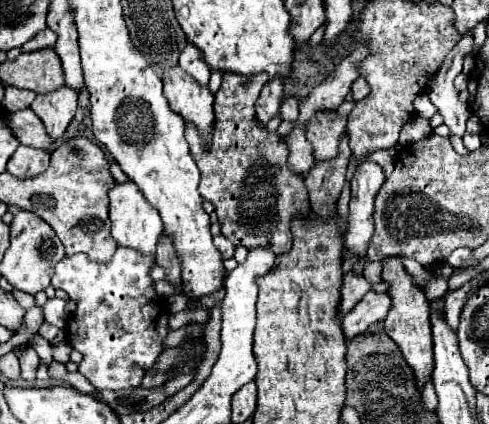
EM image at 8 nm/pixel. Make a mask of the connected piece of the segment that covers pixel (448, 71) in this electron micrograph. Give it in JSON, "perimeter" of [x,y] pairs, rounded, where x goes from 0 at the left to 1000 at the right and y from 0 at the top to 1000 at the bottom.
{"perimeter":[[[967,68],[955,73],[935,111],[918,125],[918,139],[910,139],[902,167],[881,186],[869,219],[877,224],[881,243],[898,257],[910,295],[922,304],[922,318],[947,323],[951,318],[951,285],[963,271],[963,257],[955,243],[939,238],[939,224],[926,205],[926,186],[943,172],[947,134],[963,125],[967,116]]]}

